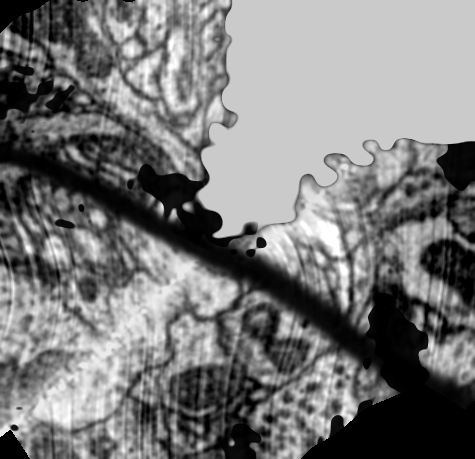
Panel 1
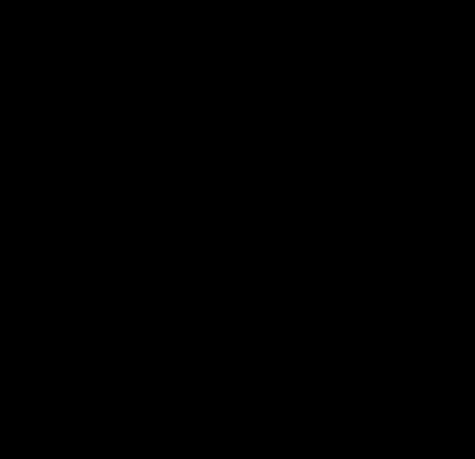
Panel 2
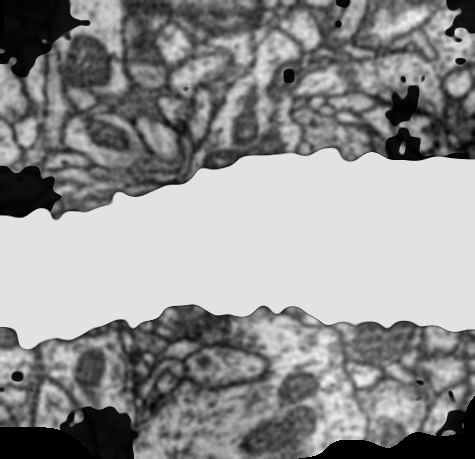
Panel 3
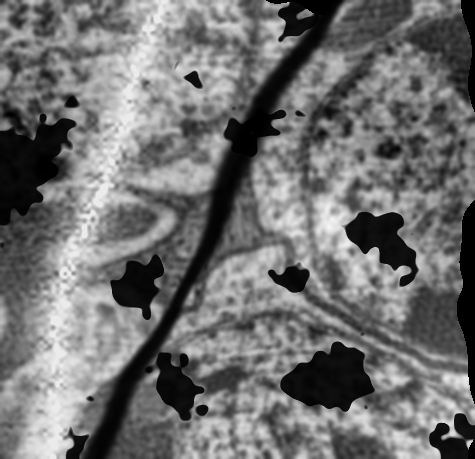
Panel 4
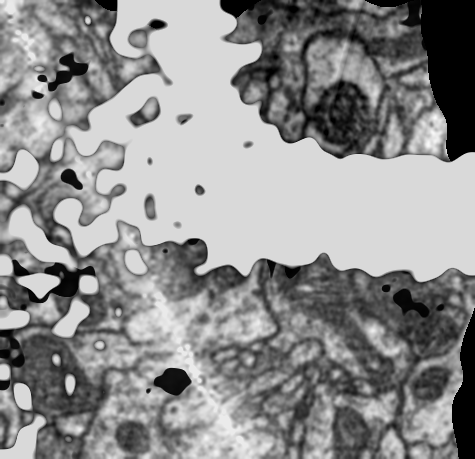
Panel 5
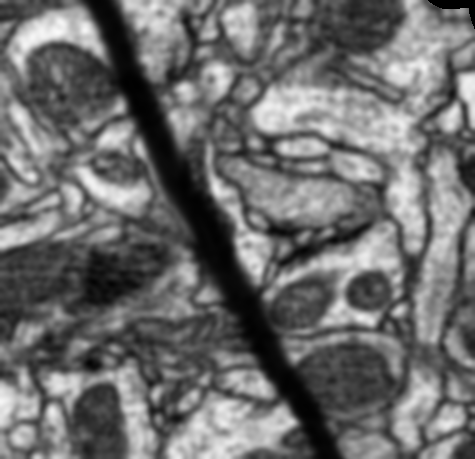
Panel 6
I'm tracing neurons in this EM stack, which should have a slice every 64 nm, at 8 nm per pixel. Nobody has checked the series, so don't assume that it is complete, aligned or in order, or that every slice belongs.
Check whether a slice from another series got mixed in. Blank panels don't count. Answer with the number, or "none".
4

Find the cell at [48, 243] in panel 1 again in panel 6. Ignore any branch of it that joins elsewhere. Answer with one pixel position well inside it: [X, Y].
[191, 401]

